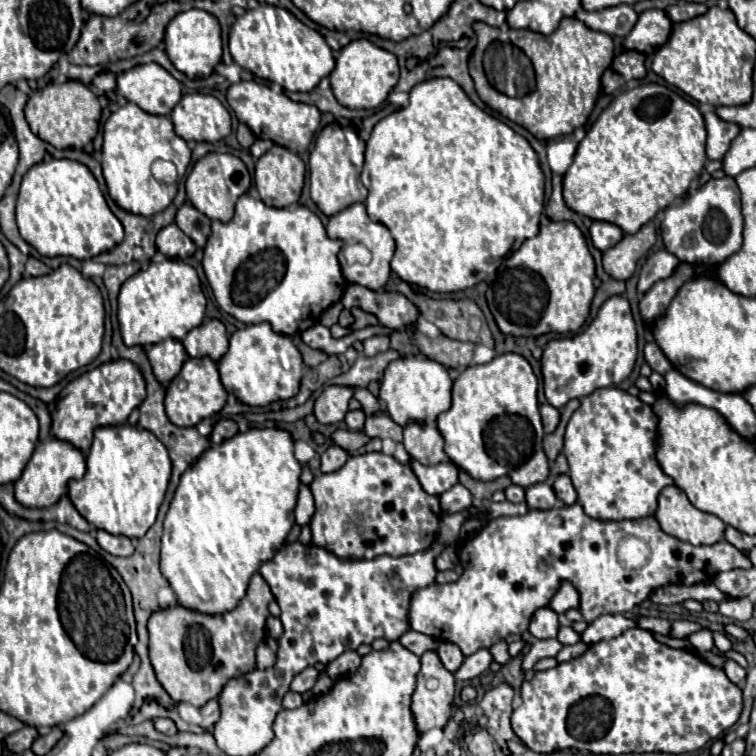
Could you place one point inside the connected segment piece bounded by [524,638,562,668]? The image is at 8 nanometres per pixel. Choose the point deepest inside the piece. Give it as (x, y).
(541, 648)

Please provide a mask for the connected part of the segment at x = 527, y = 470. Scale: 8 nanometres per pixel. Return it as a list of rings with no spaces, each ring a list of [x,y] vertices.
[[[538,450],[528,462],[524,462],[524,466],[518,466],[516,470],[512,470],[510,478],[514,484],[528,488],[532,484],[544,482],[548,478],[550,470],[548,470],[548,458],[544,454],[544,450]]]

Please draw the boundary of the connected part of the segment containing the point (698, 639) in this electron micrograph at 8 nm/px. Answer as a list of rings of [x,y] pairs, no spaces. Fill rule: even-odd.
[[[700,630],[696,634],[690,634],[688,636],[690,644],[698,650],[698,652],[710,652],[714,648],[714,642],[712,642],[712,632],[710,630]]]

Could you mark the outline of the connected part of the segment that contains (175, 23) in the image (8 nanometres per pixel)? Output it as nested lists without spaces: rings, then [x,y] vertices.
[[[186,10],[184,14],[176,14],[176,18],[172,18],[168,24],[168,30],[164,34],[164,44],[166,44],[166,54],[176,66],[176,70],[184,72],[188,78],[210,76],[214,66],[222,58],[220,24],[206,10]]]

